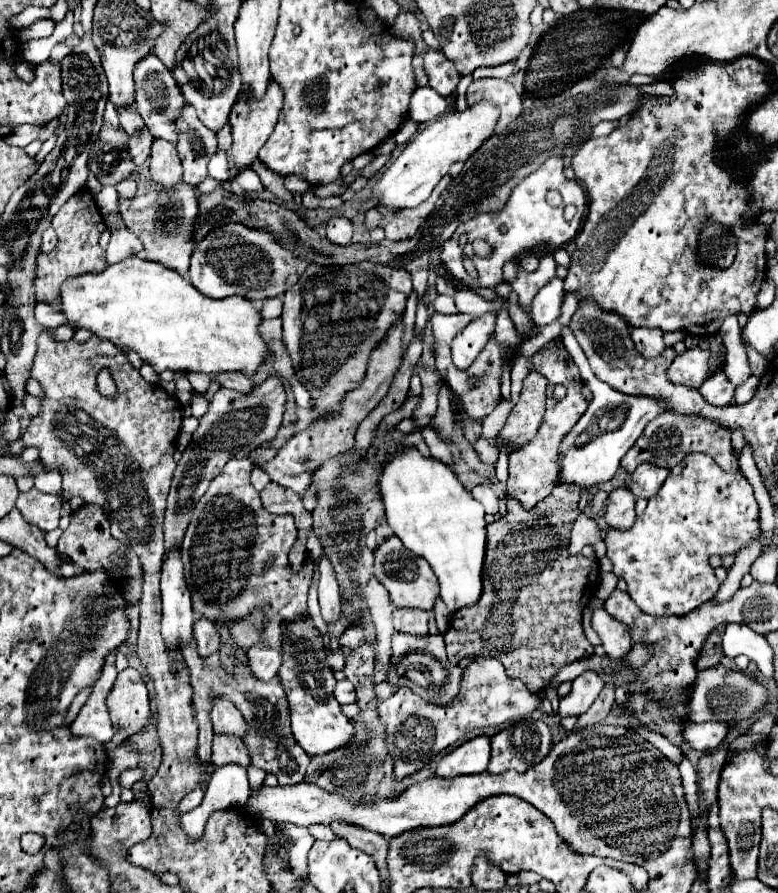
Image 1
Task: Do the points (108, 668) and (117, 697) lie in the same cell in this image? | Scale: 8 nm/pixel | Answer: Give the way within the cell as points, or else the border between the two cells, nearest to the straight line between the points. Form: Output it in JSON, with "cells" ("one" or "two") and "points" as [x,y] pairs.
{"cells":"two","points":[[104,744],[110,742],[114,736],[114,727],[110,719],[106,698],[118,673]]}

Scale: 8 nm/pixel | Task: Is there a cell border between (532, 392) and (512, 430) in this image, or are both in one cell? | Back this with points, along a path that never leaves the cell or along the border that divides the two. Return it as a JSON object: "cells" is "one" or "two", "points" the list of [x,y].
{"cells":"one","points":[[526,411]]}

